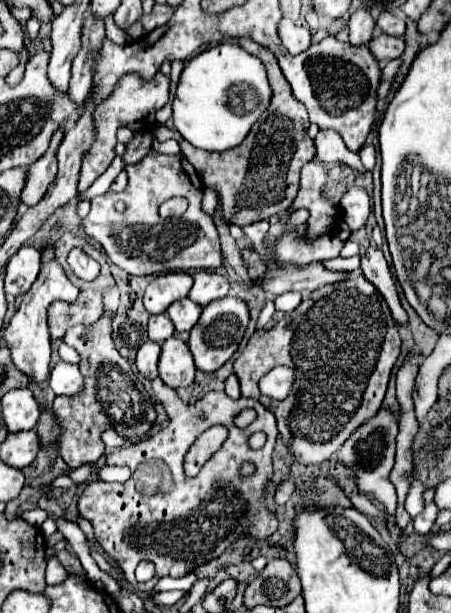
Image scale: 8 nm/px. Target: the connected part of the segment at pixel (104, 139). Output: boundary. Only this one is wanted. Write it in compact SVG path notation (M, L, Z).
M127 73L123 75L114 87L114 93L110 93L110 97L106 97L98 107L96 107L96 141L92 143L90 151L84 157L82 163L82 171L80 171L80 181L78 181L78 191L86 191L96 177L100 177L112 163L112 159L116 157L116 129L118 127L130 127L134 131L146 131L154 125L154 115L158 109L162 109L168 103L168 87L170 87L170 79L162 73L158 73L154 79L146 81L136 73Z

